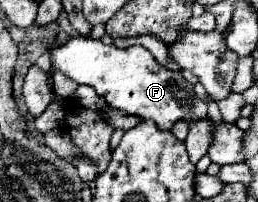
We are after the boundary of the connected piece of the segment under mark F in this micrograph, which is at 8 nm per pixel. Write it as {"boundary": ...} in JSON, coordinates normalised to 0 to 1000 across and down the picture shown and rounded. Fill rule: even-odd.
{"boundary":[[[298,178],[229,238],[198,238],[190,267],[205,287],[205,347],[244,356],[298,416],[360,426],[368,455],[477,574],[601,594],[609,634],[640,653],[686,604],[748,614],[802,574],[802,505],[756,465],[748,416],[733,416],[702,356],[663,356],[624,327],[554,228],[469,248],[345,178]]]}

